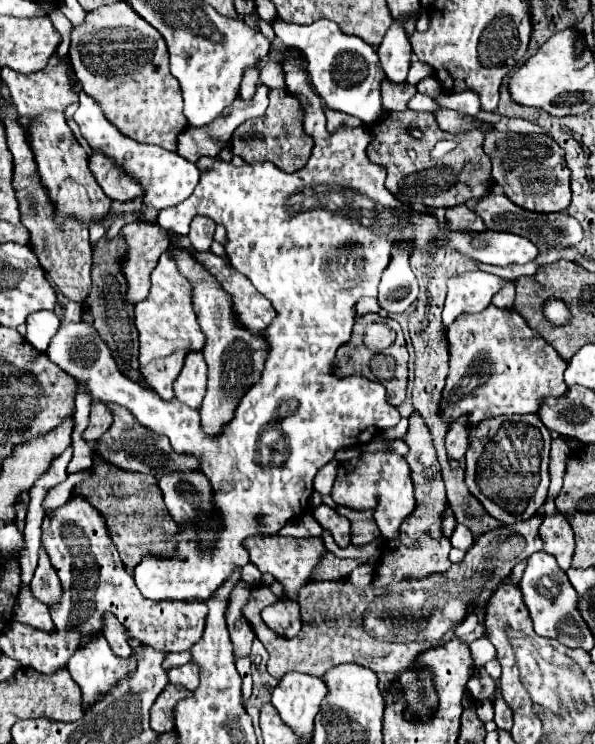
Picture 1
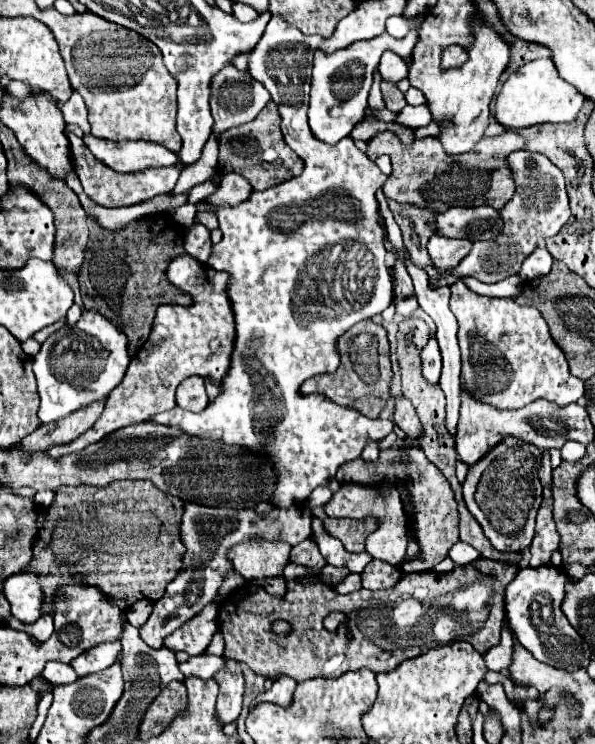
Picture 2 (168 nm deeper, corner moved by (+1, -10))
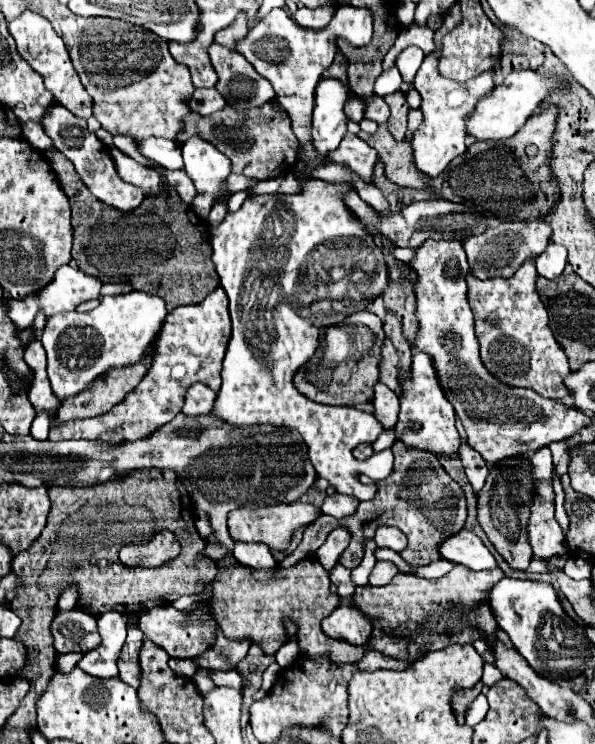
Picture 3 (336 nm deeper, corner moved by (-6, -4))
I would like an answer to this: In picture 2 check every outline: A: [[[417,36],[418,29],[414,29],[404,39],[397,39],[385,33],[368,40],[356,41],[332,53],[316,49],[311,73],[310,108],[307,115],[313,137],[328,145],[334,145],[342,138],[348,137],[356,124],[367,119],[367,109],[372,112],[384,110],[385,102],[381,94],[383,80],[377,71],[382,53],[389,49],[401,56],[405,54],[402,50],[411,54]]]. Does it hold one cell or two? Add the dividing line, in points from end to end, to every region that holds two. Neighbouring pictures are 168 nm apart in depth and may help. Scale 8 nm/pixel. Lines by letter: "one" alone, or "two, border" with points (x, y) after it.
A: two, border (376, 71), (372, 74), (373, 80), (367, 97), (368, 108)

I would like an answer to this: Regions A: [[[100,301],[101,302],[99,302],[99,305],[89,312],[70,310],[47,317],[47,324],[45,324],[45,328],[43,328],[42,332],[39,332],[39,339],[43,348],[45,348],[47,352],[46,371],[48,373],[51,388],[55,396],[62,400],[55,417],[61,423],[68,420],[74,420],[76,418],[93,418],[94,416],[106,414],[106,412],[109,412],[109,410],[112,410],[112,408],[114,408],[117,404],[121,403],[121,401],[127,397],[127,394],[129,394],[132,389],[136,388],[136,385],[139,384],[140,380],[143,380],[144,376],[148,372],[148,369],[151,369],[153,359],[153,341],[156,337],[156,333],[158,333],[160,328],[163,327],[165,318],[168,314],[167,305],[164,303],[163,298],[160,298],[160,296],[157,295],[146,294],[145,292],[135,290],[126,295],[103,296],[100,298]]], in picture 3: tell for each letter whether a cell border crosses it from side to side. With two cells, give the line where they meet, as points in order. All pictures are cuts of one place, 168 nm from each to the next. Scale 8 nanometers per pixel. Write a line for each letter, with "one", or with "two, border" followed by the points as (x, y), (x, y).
A: two, border (152, 343), (133, 363), (111, 367), (97, 375), (81, 391), (69, 395), (62, 401)

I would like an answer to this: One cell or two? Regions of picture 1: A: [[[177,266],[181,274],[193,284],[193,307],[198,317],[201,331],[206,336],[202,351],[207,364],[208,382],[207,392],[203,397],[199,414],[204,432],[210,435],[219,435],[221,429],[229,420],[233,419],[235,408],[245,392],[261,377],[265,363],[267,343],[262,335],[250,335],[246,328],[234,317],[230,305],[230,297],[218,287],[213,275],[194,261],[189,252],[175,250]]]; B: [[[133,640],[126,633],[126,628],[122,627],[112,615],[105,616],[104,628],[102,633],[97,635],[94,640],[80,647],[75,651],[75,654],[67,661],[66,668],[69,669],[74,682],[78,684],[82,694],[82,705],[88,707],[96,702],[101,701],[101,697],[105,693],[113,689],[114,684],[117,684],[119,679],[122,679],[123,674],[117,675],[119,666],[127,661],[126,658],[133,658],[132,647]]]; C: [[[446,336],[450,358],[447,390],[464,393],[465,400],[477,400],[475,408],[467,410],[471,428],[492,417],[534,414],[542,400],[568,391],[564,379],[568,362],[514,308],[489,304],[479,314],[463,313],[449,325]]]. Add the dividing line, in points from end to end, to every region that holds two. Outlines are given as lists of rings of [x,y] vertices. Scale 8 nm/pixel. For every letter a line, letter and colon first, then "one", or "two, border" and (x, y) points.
A: one
B: two, border (101, 633), (106, 639), (110, 650), (124, 660)
C: one

